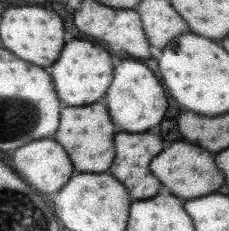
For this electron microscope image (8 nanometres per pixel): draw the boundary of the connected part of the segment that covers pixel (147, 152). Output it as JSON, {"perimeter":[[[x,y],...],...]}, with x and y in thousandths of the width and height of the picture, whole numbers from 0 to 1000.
{"perimeter":[[[550,580],[498,589],[507,675],[480,753],[524,779],[576,866],[655,857],[690,831],[699,788],[655,753],[646,701],[707,649],[707,597],[681,580]]]}

